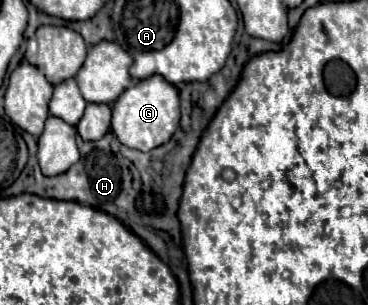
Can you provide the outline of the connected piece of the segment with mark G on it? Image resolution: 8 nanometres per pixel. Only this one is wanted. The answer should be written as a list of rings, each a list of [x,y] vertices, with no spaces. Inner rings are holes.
[[[153,74],[127,88],[113,104],[111,132],[129,148],[149,152],[173,136],[179,126],[179,92],[163,76]]]

